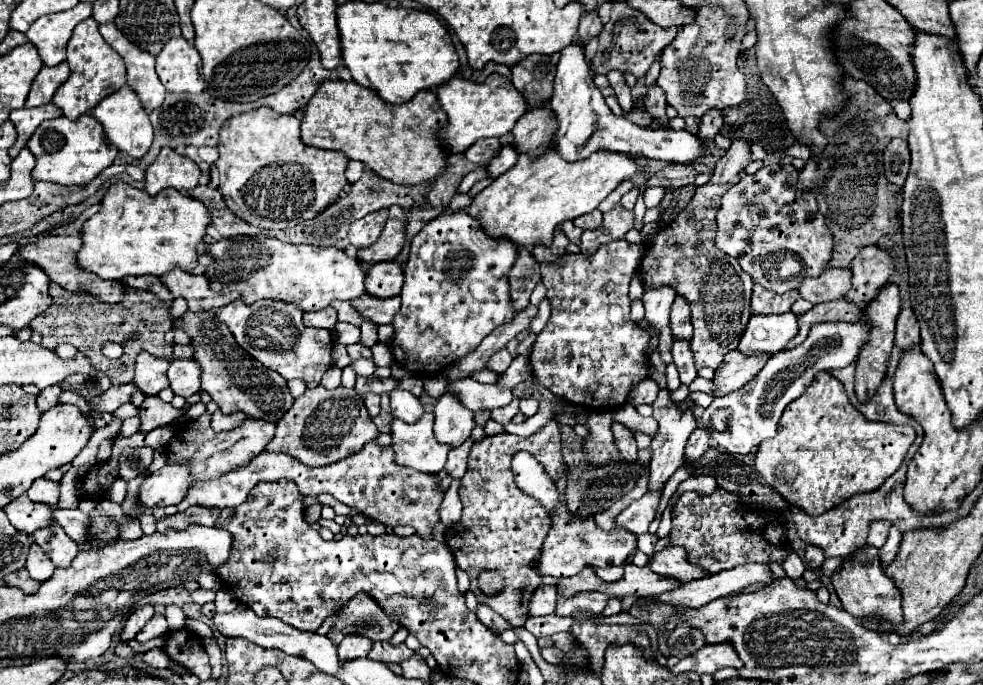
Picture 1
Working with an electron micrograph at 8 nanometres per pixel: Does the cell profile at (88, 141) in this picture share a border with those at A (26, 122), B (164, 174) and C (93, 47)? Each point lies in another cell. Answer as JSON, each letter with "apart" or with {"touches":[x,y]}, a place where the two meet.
{"A":{"touches":[39,125]},"B":"apart","C":{"touches":[77,118]}}

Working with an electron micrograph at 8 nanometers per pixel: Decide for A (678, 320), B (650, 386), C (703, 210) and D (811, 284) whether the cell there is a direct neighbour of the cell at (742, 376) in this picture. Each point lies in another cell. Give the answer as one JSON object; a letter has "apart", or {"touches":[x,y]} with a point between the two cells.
{"A":"apart","B":"apart","C":{"touches":[724,357]},"D":"apart"}

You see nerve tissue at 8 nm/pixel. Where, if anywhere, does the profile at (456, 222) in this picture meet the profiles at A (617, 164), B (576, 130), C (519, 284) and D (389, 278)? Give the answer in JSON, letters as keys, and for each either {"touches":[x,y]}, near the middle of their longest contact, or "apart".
{"A":{"touches":[486,233]},"B":"apart","C":{"touches":[508,282]},"D":{"touches":[403,280]}}

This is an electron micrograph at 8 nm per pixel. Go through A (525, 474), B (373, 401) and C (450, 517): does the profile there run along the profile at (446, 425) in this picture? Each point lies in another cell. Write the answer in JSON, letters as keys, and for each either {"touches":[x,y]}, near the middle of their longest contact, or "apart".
{"A":"apart","B":"apart","C":"apart"}

